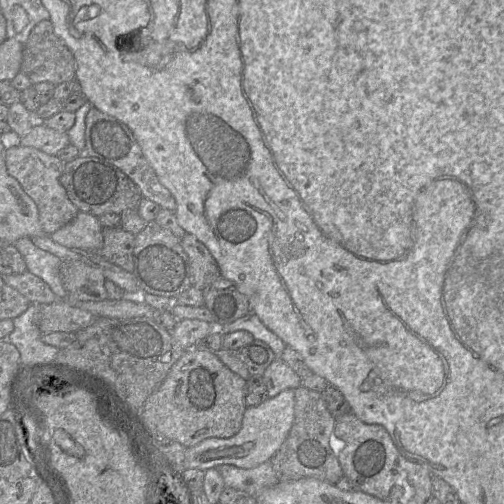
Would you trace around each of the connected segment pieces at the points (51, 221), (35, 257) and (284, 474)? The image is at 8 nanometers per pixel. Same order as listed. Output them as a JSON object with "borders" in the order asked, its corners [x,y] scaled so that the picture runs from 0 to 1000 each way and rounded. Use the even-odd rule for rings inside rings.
{"borders":[[[[36,286],[12,294],[10,323],[16,343],[73,407],[77,440],[91,466],[103,466],[151,431],[157,415],[141,401],[119,361],[129,321],[67,292]]],[[[60,470],[36,474],[28,488],[48,512],[54,538],[81,552],[117,591],[137,593],[119,550],[119,512],[71,488]]],[[[593,766],[585,772],[583,835],[554,893],[534,913],[554,956],[629,950],[665,962],[681,944],[667,901],[655,887],[655,867],[667,829],[655,819],[633,778]]]]}

